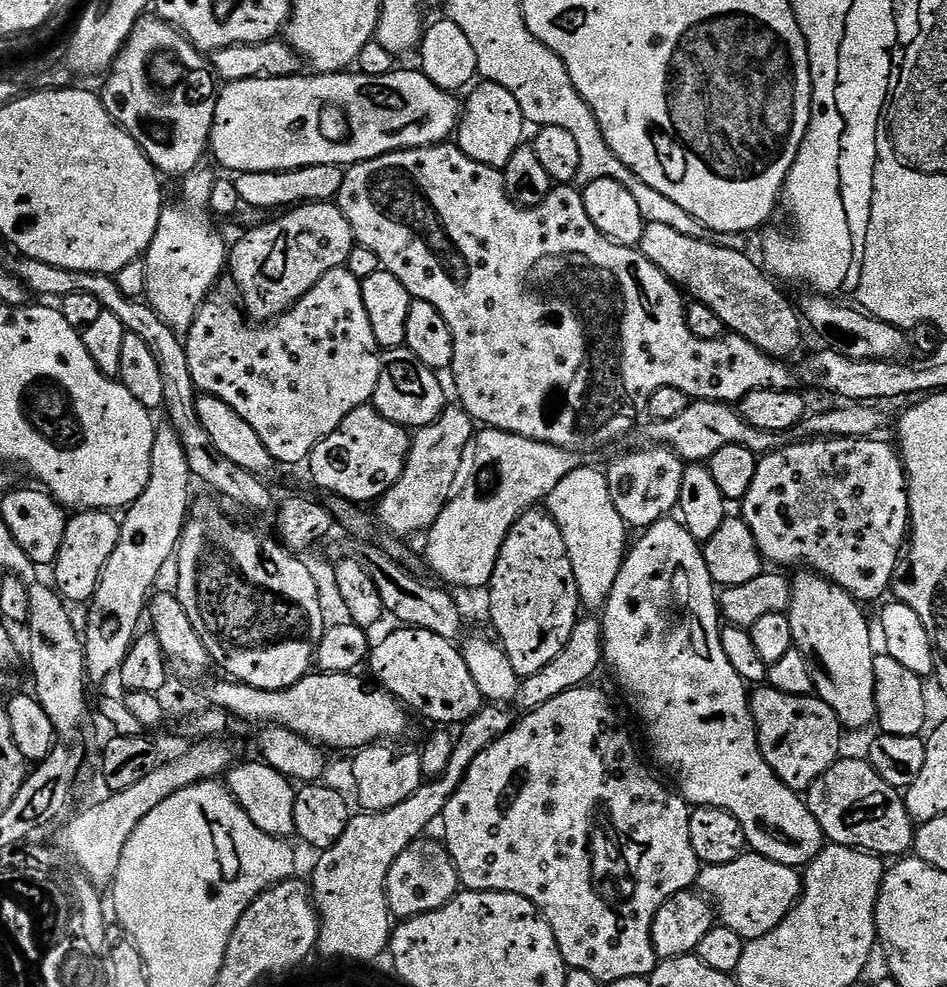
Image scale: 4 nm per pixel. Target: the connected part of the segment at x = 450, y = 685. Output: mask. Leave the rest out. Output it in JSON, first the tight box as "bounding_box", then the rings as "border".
{"bounding_box":[366,626,485,726],"border":[[[396,626],[396,629],[377,648],[375,645],[371,649],[366,664],[369,669],[372,667],[372,672],[376,675],[375,683],[379,687],[395,696],[405,708],[413,713],[421,712],[426,719],[433,720],[436,726],[452,726],[448,724],[463,726],[476,717],[481,708],[485,707],[484,695],[478,690],[470,669],[466,666],[463,651],[453,641],[438,638],[438,634],[430,630]]]}

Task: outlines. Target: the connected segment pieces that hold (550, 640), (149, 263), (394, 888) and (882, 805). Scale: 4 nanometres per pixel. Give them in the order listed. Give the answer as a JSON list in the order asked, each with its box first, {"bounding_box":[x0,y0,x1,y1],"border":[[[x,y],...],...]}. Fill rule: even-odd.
[{"bounding_box":[486,510,582,678],"border":[[[540,510],[523,512],[514,522],[510,534],[506,534],[506,542],[502,542],[498,562],[494,566],[492,581],[486,589],[488,612],[492,615],[492,628],[496,631],[495,639],[504,649],[506,658],[510,658],[514,674],[522,678],[538,674],[562,654],[570,642],[570,634],[574,634],[576,621],[582,616],[578,586],[574,582],[574,570],[570,566],[570,554],[566,550],[562,530],[547,511],[536,511]]]},{"bounding_box":[143,166,230,334],"border":[[[201,166],[183,177],[184,193],[177,204],[165,203],[158,230],[143,257],[146,266],[146,302],[170,326],[181,334],[187,333],[198,310],[213,295],[220,271],[225,271],[230,255],[229,245],[224,245],[215,228],[209,211],[210,190],[214,190],[217,173]]]},{"bounding_box":[386,838,461,918],"border":[[[417,838],[409,844],[402,854],[390,866],[390,874],[386,882],[388,895],[388,911],[396,918],[421,916],[423,912],[438,910],[443,904],[449,904],[461,887],[460,876],[452,861],[452,855],[443,843]]]},{"bounding_box":[806,759,914,858],"border":[[[837,759],[808,788],[806,803],[810,814],[814,814],[831,843],[871,852],[881,858],[903,857],[912,846],[914,822],[904,805],[901,789],[886,783],[867,759],[844,759]]]}]

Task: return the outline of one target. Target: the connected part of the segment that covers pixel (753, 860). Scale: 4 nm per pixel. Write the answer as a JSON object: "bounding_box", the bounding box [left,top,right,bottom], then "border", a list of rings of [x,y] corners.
{"bounding_box":[695,854,802,942],"border":[[[745,854],[734,862],[701,867],[695,887],[710,901],[719,923],[747,942],[770,934],[785,920],[800,901],[802,876],[797,869],[770,862],[765,856]]]}

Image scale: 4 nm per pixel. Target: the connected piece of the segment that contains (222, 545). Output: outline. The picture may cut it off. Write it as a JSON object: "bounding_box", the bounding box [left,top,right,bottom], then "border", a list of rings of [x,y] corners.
{"bounding_box":[174,508,326,692],"border":[[[200,508],[197,512],[195,509],[189,515],[184,525],[184,534],[178,545],[178,551],[174,556],[174,568],[176,564],[176,588],[174,587],[174,594],[182,602],[182,610],[186,610],[186,618],[190,618],[198,638],[202,638],[202,646],[206,646],[209,661],[213,665],[217,664],[224,671],[221,673],[225,677],[267,692],[286,690],[298,683],[303,676],[309,675],[313,671],[316,648],[320,644],[320,639],[324,637],[326,627],[324,612],[320,609],[320,588],[316,585],[311,570],[300,561],[303,559],[299,555],[285,550],[275,539],[273,540],[267,540],[266,537],[259,536],[258,533],[251,532],[248,528],[239,528],[238,525],[232,524],[231,518],[226,513],[219,512],[216,508]]]}

